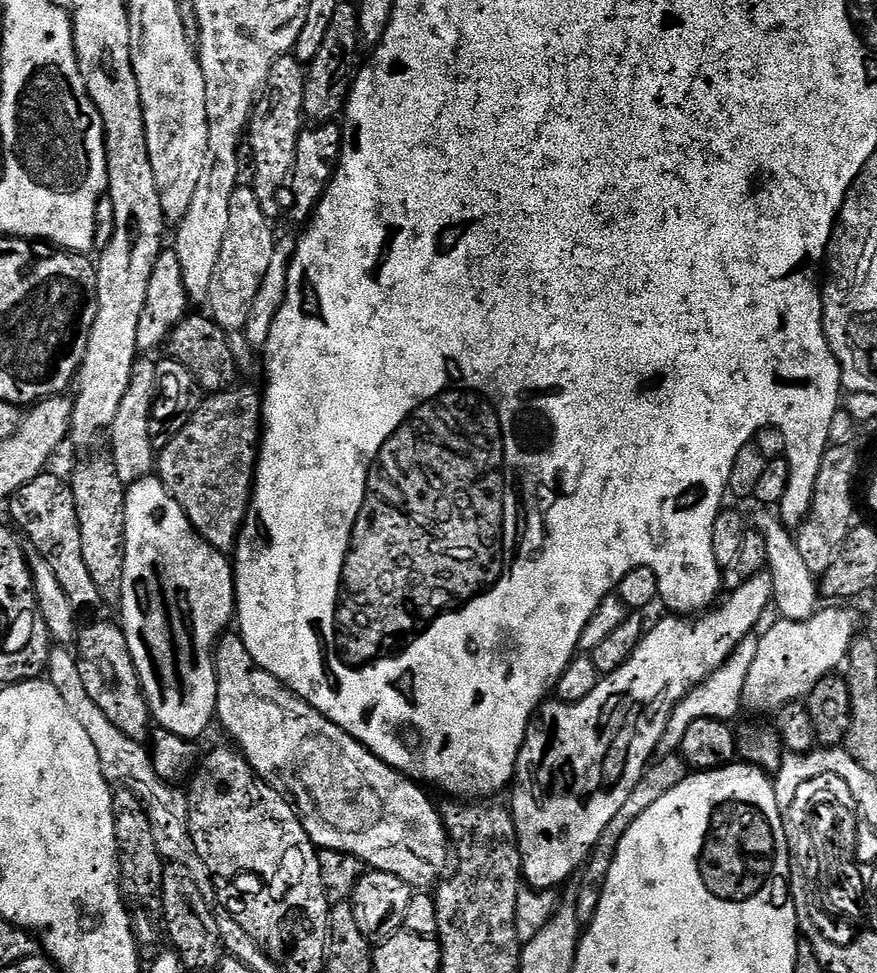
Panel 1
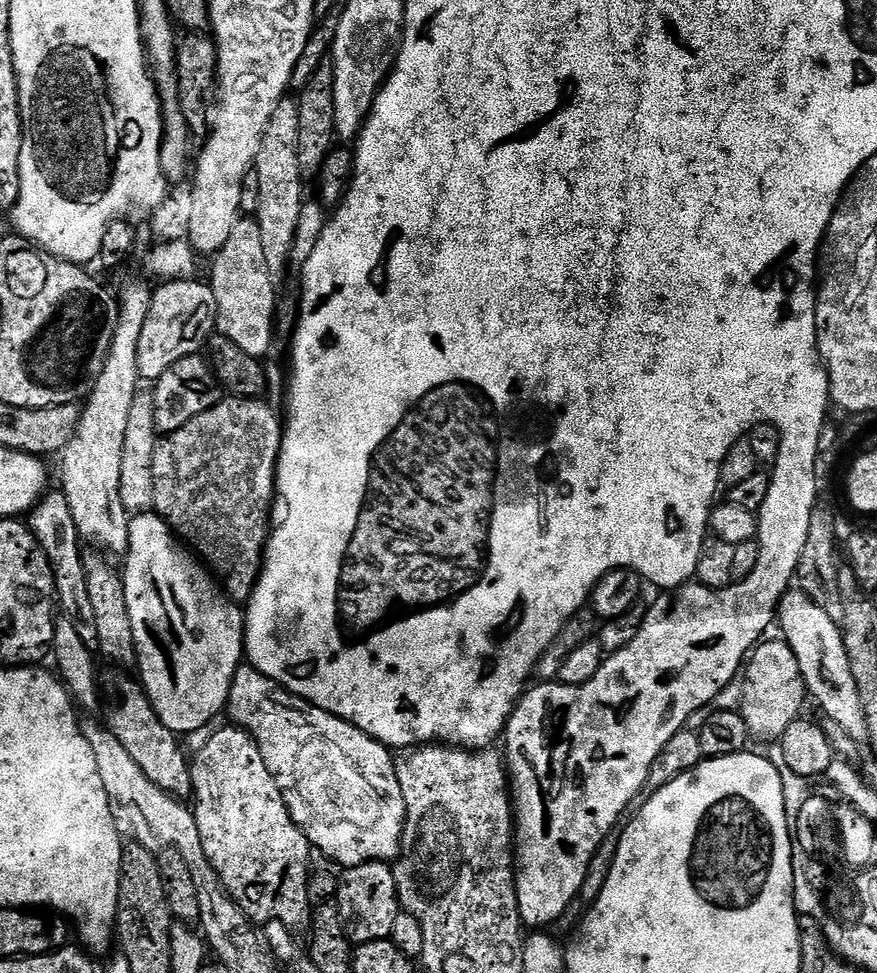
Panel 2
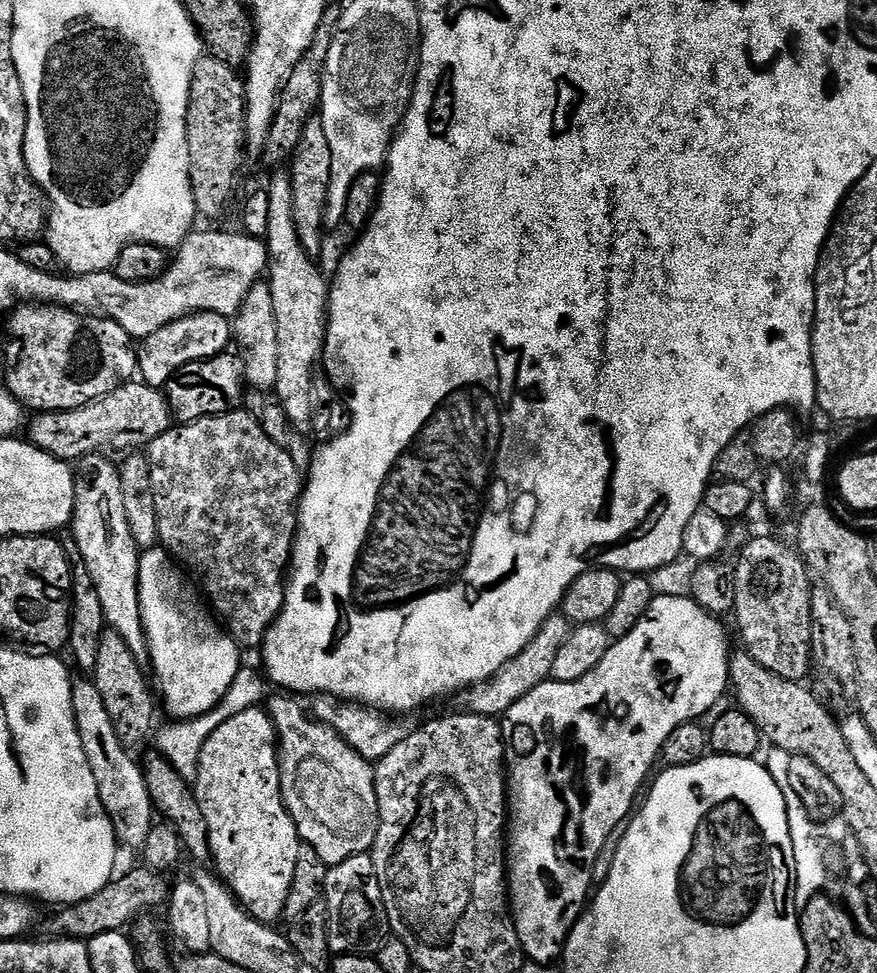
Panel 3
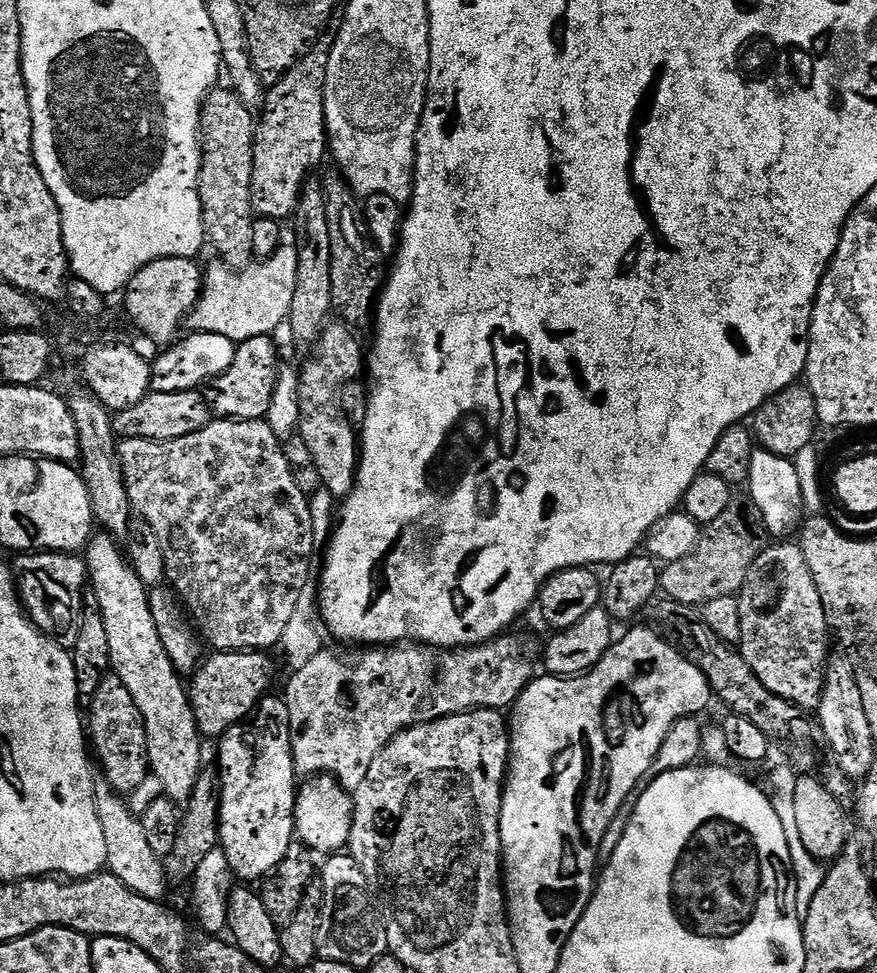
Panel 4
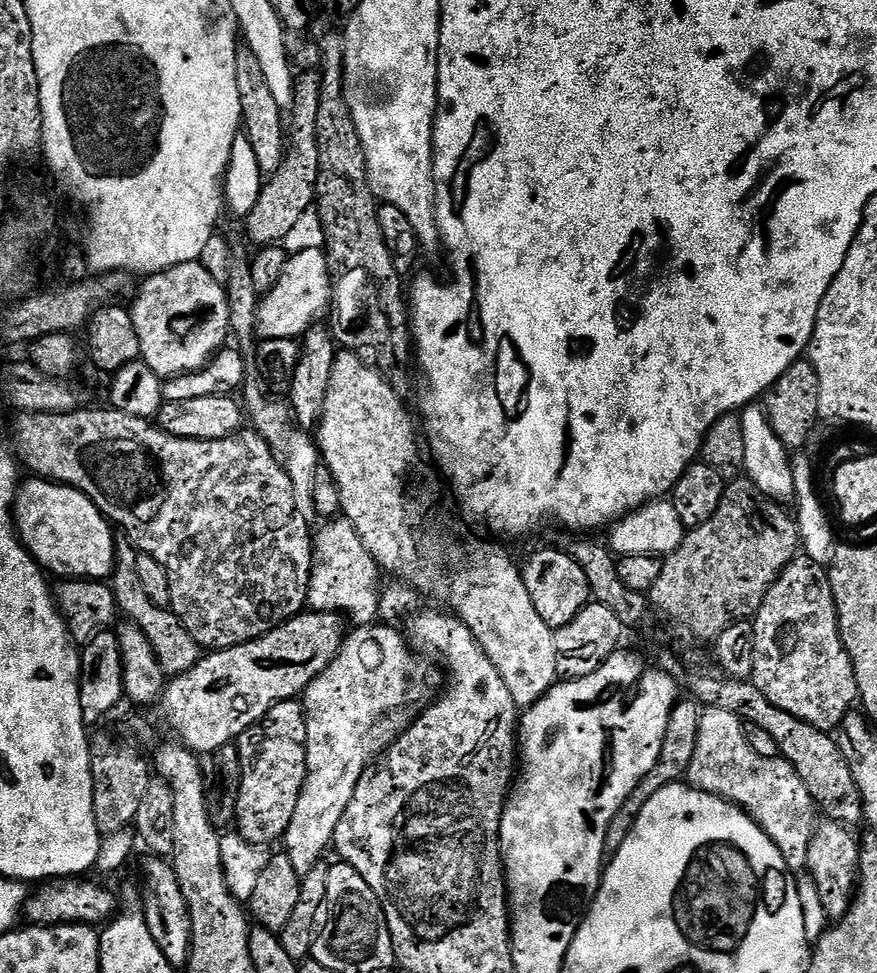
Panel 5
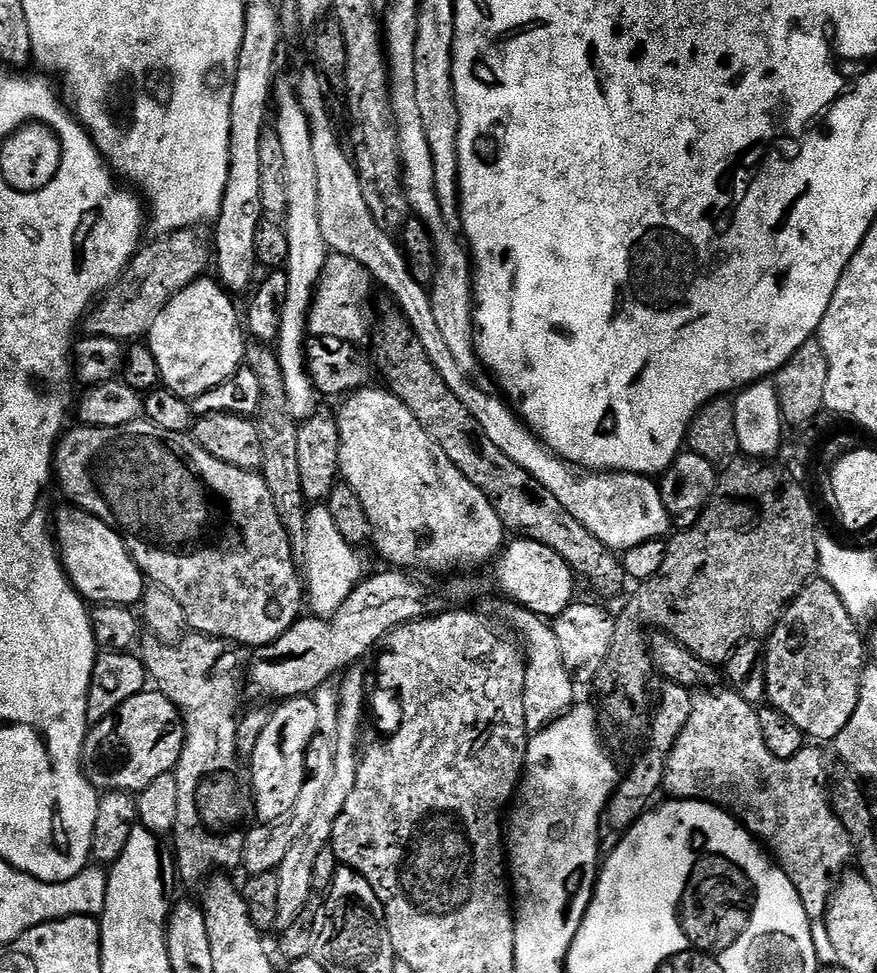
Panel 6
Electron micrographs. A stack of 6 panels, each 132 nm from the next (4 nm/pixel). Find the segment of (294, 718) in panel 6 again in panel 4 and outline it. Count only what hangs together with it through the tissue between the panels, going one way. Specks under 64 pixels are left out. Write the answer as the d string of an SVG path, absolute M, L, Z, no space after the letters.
M265 695L254 715L247 722L235 724L219 737L220 761L220 842L233 873L241 881L263 881L286 858L286 850L294 843L296 831L296 793L298 777L292 757L290 710L279 696Z

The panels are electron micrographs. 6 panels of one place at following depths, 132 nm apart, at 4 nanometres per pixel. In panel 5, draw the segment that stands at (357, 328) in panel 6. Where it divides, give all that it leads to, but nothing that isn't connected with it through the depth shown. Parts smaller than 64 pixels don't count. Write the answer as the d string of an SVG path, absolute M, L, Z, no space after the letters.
M319 247L304 248L300 253L289 255L277 284L263 293L260 307L256 309L256 330L264 340L296 340L303 337L317 323L320 315L329 311L332 303L332 275L328 273L328 257Z

